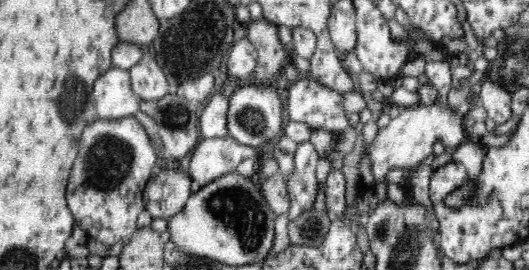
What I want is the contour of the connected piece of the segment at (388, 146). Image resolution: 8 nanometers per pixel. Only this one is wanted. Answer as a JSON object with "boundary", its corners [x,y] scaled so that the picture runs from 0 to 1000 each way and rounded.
{"boundary":[[[830,359],[820,385],[783,389],[756,400],[750,433],[737,444],[737,456],[715,481],[715,500],[698,541],[690,544],[690,567],[698,581],[698,607],[703,622],[703,648],[709,678],[730,667],[730,648],[745,619],[769,622],[790,615],[794,596],[809,574],[819,574],[817,544],[824,522],[832,522],[843,552],[858,552],[887,511],[879,493],[879,463],[873,470],[873,441],[851,411],[843,363]]]}

